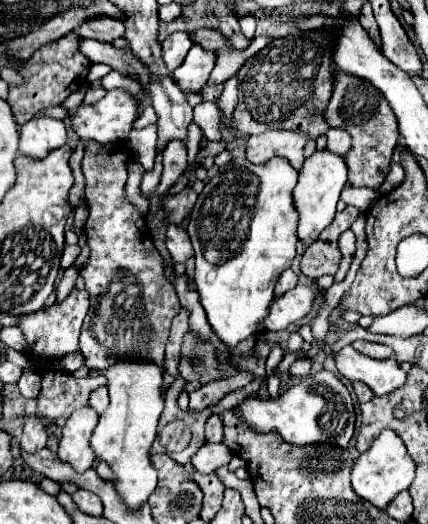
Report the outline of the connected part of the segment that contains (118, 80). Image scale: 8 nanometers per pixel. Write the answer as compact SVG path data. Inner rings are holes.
M111 71L109 75L103 77L103 87L105 87L105 89L111 89L111 87L125 87L125 89L129 89L133 95L139 95L139 89L141 89L141 85L139 85L137 81L127 79L127 77L123 77L121 73L117 73L117 71Z

